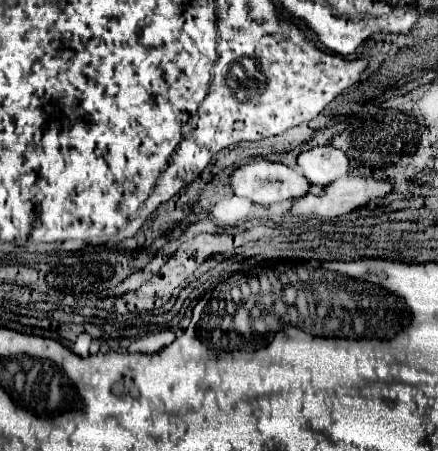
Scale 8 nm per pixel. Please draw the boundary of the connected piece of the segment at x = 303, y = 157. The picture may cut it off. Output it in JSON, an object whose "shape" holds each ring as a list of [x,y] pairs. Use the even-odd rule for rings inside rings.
{"shape":[[[333,145],[325,147],[313,147],[311,151],[305,151],[297,159],[301,171],[311,181],[311,185],[327,187],[335,179],[349,173],[349,159],[343,151],[335,149]]]}

